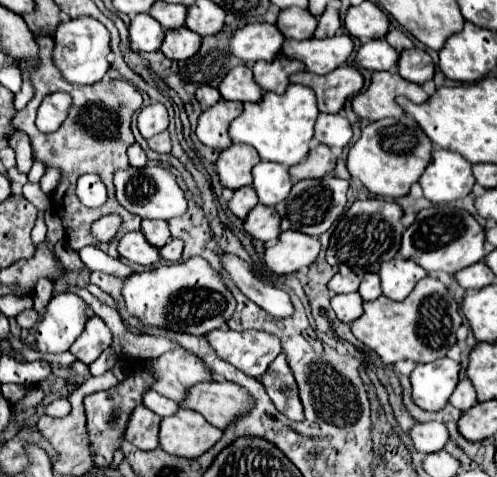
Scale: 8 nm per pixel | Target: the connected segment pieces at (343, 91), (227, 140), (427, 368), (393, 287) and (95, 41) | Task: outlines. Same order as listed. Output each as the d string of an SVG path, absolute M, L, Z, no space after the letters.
M341 65L329 75L313 75L309 71L293 73L291 83L303 83L317 95L321 113L339 113L345 101L363 89L363 75L353 65Z
M221 99L213 107L205 109L201 113L199 125L195 129L199 141L205 143L207 147L217 149L217 151L227 149L231 145L231 137L227 133L229 123L235 117L239 117L241 111L243 111L243 103L241 101L225 101L225 99Z
M449 357L433 363L419 363L411 371L413 401L425 411L439 411L447 405L459 381L461 365Z
M395 257L389 263L383 263L381 271L379 271L383 295L389 299L395 299L395 301L403 301L413 291L415 283L419 279L423 279L425 275L427 275L427 271L423 267L419 267L415 261Z
M79 17L67 23L61 23L61 27L55 33L55 63L61 71L61 75L65 75L65 79L69 79L71 83L83 83L83 85L93 85L97 81L101 81L109 69L109 31L105 29L105 25L101 25L95 19L89 17Z

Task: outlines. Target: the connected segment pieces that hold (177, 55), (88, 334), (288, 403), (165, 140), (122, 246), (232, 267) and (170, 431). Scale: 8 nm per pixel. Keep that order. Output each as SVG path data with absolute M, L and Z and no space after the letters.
M179 27L165 33L161 51L165 57L173 61L181 61L181 59L191 59L199 51L199 47L201 47L201 35L197 35L187 27Z
M91 317L85 323L83 333L71 345L71 351L103 351L111 345L111 331L101 317Z
M283 353L269 365L265 375L261 377L261 383L265 385L267 395L281 413L285 413L293 421L305 419L303 405L299 399L299 389Z
M163 131L151 139L147 139L149 147L157 153L171 153L171 139L169 139L169 131Z
M135 231L135 233L127 233L123 235L121 243L119 243L119 255L131 263L137 263L137 265L153 265L161 259L159 255L159 249L153 247L151 243L147 243L147 239L143 237L141 231Z
M223 255L223 267L229 271L231 279L237 287L259 307L263 307L273 317L291 317L295 307L287 295L287 291L261 281L249 263L239 259L237 255Z
M179 409L177 415L163 417L159 443L171 455L197 459L207 453L219 439L223 431L205 421L203 415L191 409Z

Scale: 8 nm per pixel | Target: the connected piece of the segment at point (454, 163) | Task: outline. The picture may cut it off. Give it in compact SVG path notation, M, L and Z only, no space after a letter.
M433 149L433 159L419 179L419 185L423 187L423 195L431 203L449 203L449 201L461 199L471 193L473 183L475 183L475 179L471 175L471 163L465 157L461 157L459 153L447 151L447 149Z

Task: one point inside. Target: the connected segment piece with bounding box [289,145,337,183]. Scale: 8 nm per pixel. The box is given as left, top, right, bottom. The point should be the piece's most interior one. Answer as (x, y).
(320, 161)

